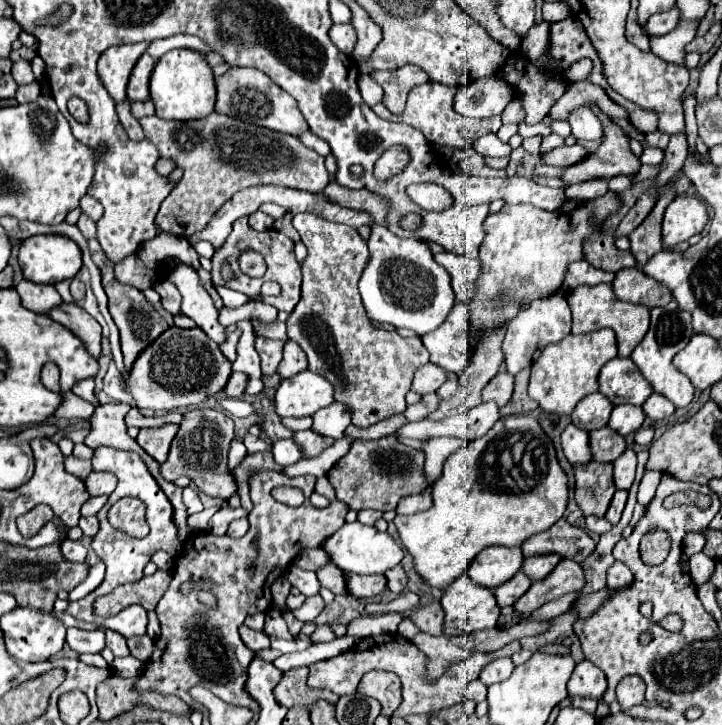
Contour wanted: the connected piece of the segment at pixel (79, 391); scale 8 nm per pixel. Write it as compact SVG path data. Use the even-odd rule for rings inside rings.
M84 379L84 381L76 383L76 387L72 387L72 393L74 393L74 395L78 395L80 399L84 399L84 401L92 403L94 407L96 407L96 405L100 405L100 403L98 403L98 399L96 399L96 395L94 395L94 379Z

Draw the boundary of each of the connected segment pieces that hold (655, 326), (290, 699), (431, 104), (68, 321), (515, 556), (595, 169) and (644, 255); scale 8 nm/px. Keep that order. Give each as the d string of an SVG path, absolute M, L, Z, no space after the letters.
M674 299L664 307L654 307L650 313L652 313L650 329L648 329L646 337L642 339L642 343L634 349L632 361L638 365L642 375L652 383L656 393L668 397L676 407L686 407L694 399L694 387L690 383L690 379L674 367L672 359L680 349L684 349L688 345L688 341L694 333L692 315L688 315L688 311L680 309L680 305Z
M296 667L286 671L280 683L276 685L276 691L274 691L276 699L286 707L292 707L292 705L312 707L314 701L318 699L328 699L332 703L338 701L338 697L332 691L308 687L306 679L308 679L308 667Z
M428 81L424 85L418 85L410 91L408 95L408 101L406 101L406 109L402 111L402 115L392 115L382 103L374 105L372 111L382 117L382 119L388 119L388 121L398 121L398 123L408 123L416 129L420 129L426 139L430 143L436 143L436 145L444 145L444 147L452 147L452 149L468 149L472 147L472 143L486 135L486 133L496 133L502 125L500 121L500 115L496 117L490 117L490 119L466 119L462 115L458 115L452 107L452 101L454 101L454 93L456 89L450 87L450 85L442 85L442 83L434 83L434 81Z
M62 303L60 307L54 307L54 311L48 311L48 315L54 321L68 327L70 331L74 331L84 341L90 355L94 355L96 359L100 357L102 327L98 325L98 321L92 315L88 315L82 307L74 305L74 303Z
M486 547L470 563L468 577L482 587L496 589L520 571L522 561L520 547Z
M592 107L592 111L604 125L604 141L596 153L588 155L588 159L568 167L564 173L564 181L582 183L592 179L612 179L616 175L636 175L642 163L630 151L630 139L598 107Z
M668 185L664 189L664 193L660 195L660 199L656 201L650 215L644 219L644 223L638 225L638 229L628 235L630 251L636 257L638 267L644 267L644 263L652 255L656 255L660 249L664 249L664 245L662 245L662 217L664 217L668 203L674 197L676 197L676 191L672 189L672 185Z

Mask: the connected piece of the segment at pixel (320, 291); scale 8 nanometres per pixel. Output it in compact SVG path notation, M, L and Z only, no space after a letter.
M312 213L296 214L292 224L298 231L302 243L306 245L308 255L302 263L302 297L286 321L288 339L296 341L304 349L310 363L308 369L324 375L334 385L334 399L352 407L352 425L364 429L392 415L404 413L406 403L412 405L422 399L422 395L410 391L410 387L414 371L428 363L430 355L422 345L420 337L400 337L396 331L384 331L370 325L370 319L362 307L358 293L360 275L370 259L366 241L360 237L356 229L327 221Z

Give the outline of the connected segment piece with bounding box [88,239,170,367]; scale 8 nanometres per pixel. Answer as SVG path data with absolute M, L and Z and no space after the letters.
M90 239L88 245L90 245L92 261L102 271L102 285L104 285L104 291L106 291L108 301L110 301L108 307L110 307L112 319L114 319L116 327L120 329L120 345L122 345L124 365L132 367L132 363L136 361L136 355L140 355L140 351L144 351L144 347L148 347L150 343L154 343L154 339L158 339L170 325L162 319L162 315L156 311L156 307L146 301L146 297L144 297L144 293L140 289L116 281L116 277L114 277L114 263L106 259L106 255L104 255L98 239Z

